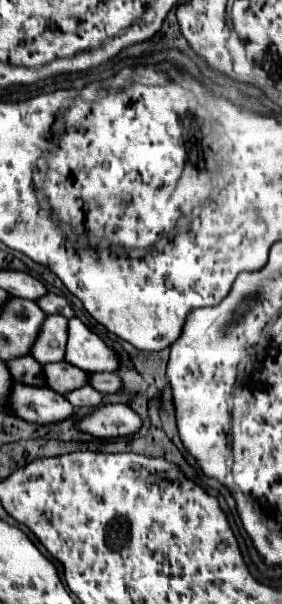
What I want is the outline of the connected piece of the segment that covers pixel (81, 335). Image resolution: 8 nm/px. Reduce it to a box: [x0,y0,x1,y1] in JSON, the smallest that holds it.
[66,318,120,372]

